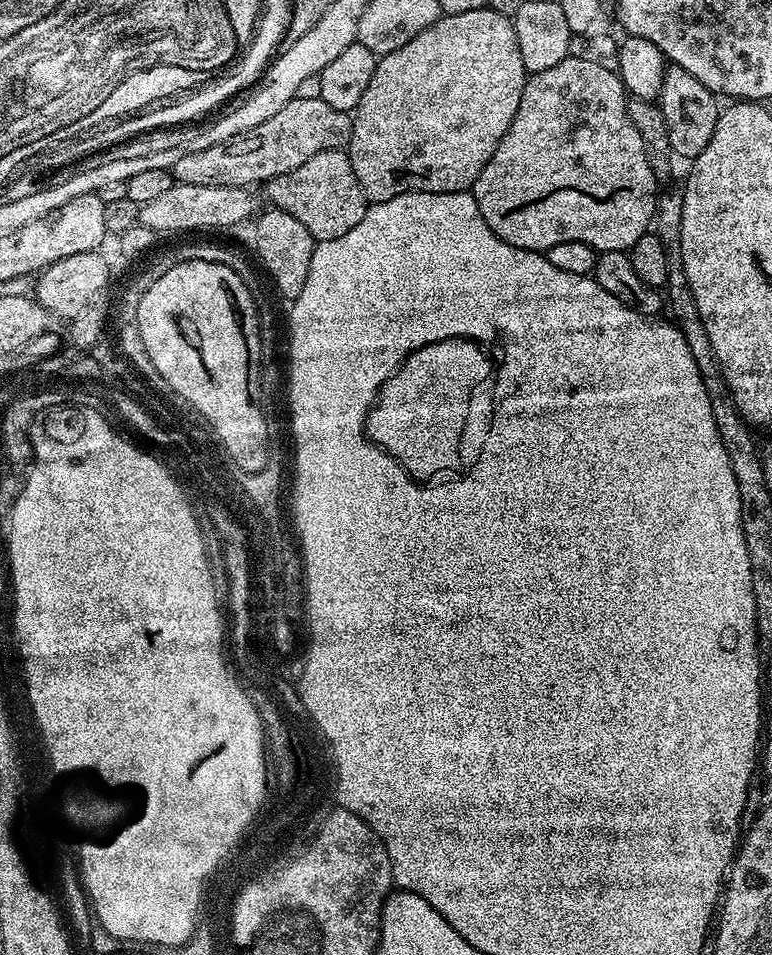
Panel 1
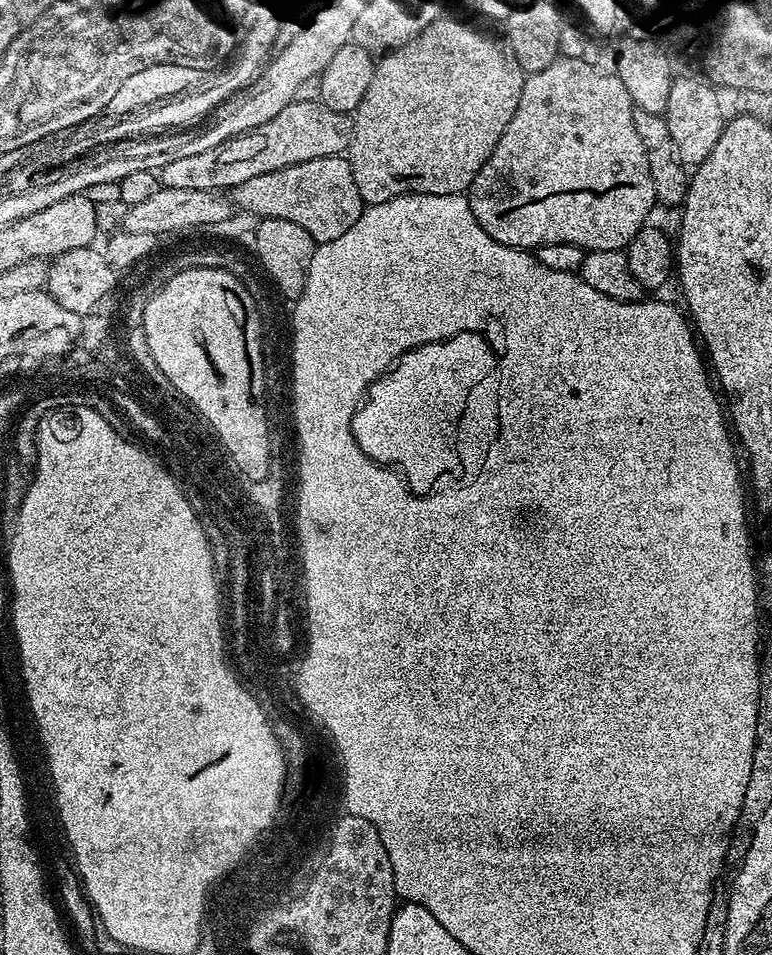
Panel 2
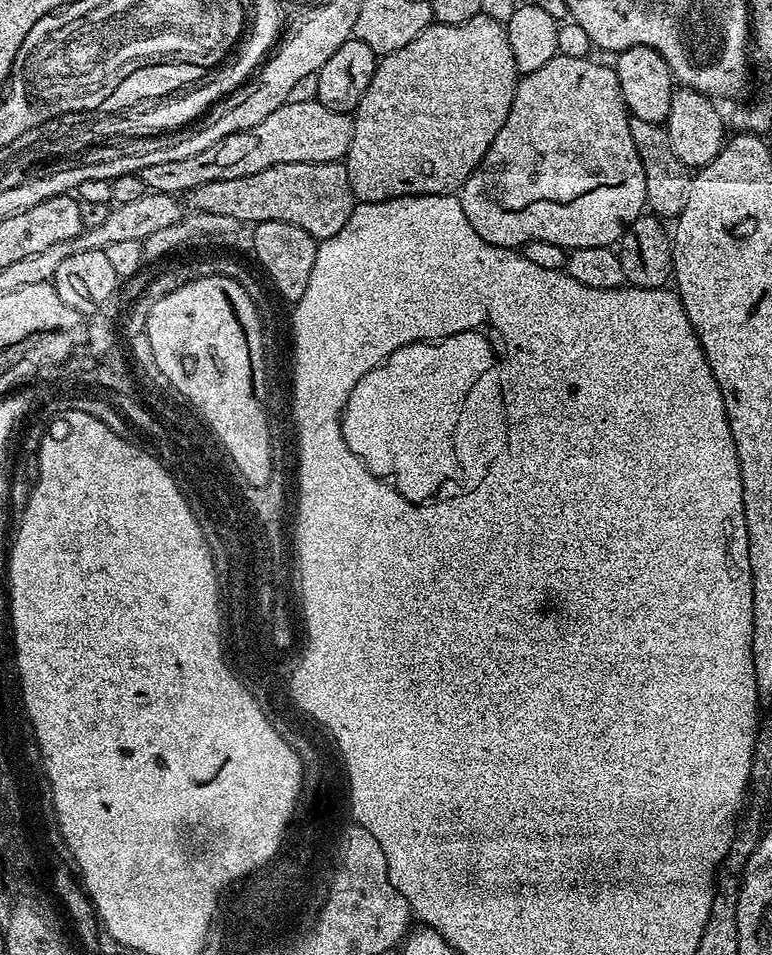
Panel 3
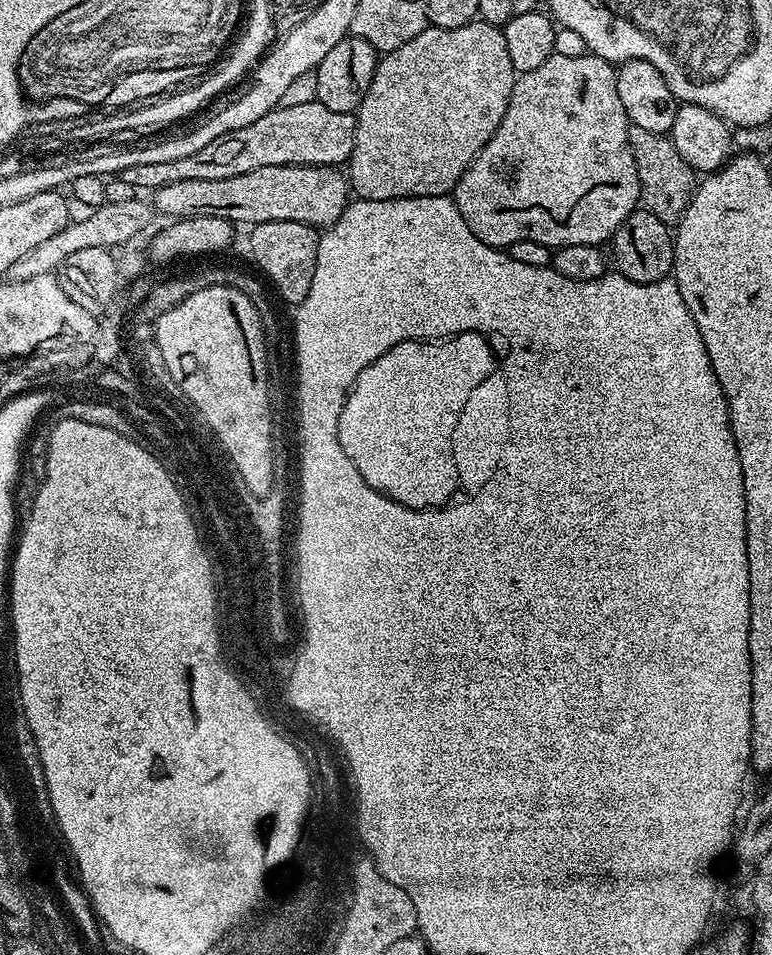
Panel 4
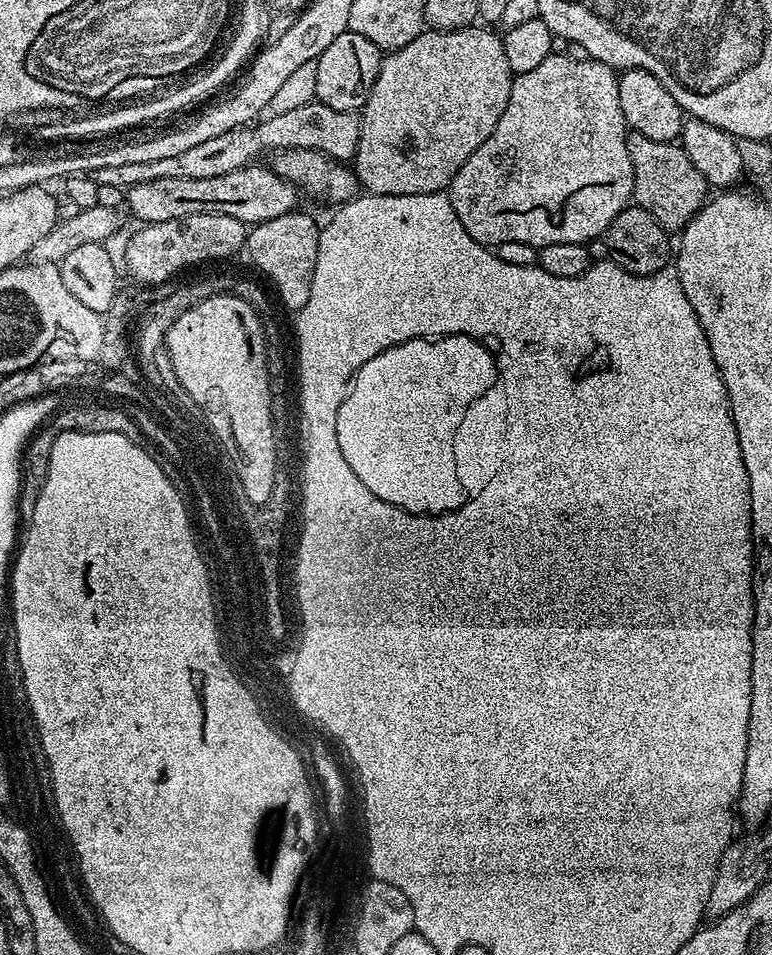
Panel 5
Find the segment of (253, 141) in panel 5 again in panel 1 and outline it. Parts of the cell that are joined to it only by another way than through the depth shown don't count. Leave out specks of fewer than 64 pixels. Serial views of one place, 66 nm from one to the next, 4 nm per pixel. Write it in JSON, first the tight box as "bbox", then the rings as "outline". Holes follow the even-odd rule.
{"bbox":[170,98,351,186],"outline":[[[296,98],[286,102],[274,118],[262,122],[262,126],[254,126],[254,130],[238,134],[233,140],[218,142],[218,146],[206,150],[185,150],[170,171],[175,183],[186,186],[264,186],[290,170],[298,170],[302,162],[310,162],[322,150],[347,149],[351,133],[349,113],[326,106],[320,98]]]}

